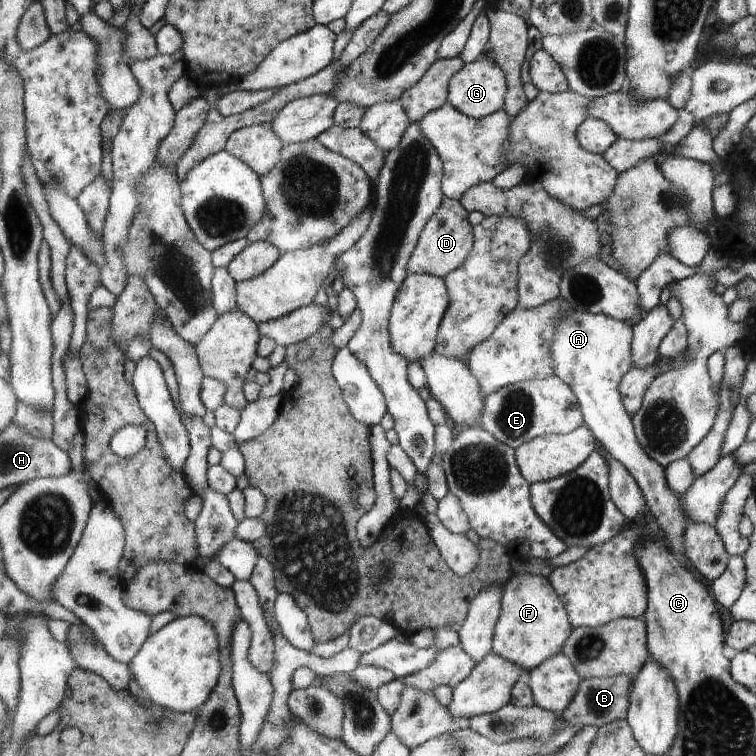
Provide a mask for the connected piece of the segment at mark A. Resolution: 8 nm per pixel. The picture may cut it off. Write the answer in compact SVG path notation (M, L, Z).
M574 310L562 319L556 328L552 344L554 367L556 374L576 392L586 425L592 429L601 447L623 463L641 487L647 507L664 532L669 548L687 560L685 527L688 521L682 503L683 498L669 486L666 468L653 460L640 443L632 414L624 405L620 391L621 381L634 367L633 339L633 327L625 321L603 313L580 313Z

